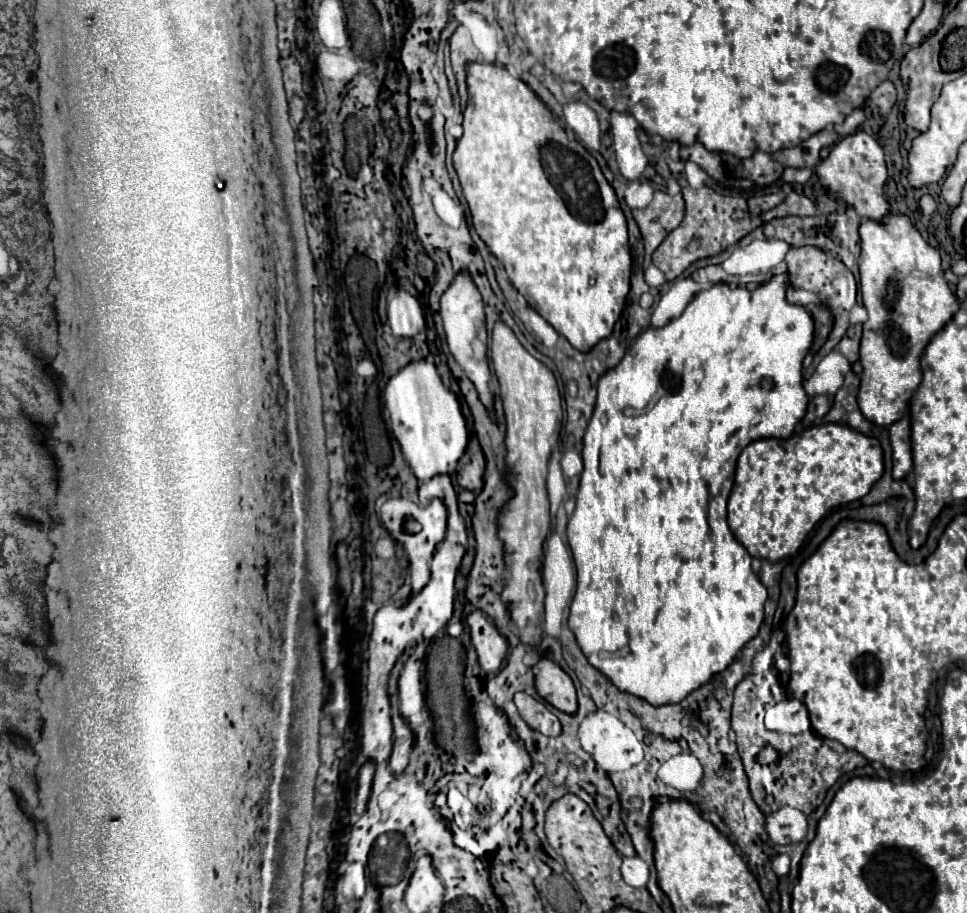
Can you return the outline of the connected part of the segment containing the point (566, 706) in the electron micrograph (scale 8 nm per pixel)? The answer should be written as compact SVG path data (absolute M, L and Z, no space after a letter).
M540 661L534 667L536 675L536 689L538 695L560 709L562 713L574 715L578 711L578 699L576 699L576 689L572 679L552 661Z

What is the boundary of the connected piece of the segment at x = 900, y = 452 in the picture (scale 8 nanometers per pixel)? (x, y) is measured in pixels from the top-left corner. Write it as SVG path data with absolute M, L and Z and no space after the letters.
M904 417L890 425L890 443L894 449L894 479L904 479L912 471L912 441L910 419Z

